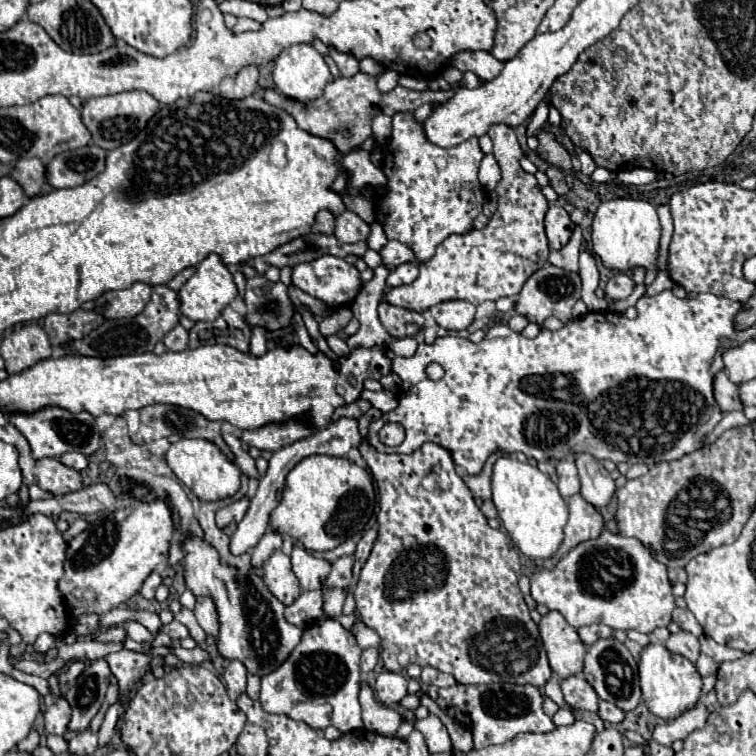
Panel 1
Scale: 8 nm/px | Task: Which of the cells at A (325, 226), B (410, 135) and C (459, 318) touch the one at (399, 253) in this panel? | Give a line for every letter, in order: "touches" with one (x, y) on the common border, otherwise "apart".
A: apart
B: touches (408, 246)
C: apart

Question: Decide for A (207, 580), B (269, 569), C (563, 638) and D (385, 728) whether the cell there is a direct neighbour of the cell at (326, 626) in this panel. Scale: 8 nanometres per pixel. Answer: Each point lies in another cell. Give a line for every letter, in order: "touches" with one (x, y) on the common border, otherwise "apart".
A: touches (288, 657)
B: apart
C: apart
D: touches (360, 704)

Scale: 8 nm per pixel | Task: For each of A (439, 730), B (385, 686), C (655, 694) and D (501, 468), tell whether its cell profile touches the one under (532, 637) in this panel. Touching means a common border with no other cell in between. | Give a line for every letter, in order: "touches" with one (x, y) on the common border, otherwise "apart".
A: apart
B: touches (393, 670)
C: apart
D: touches (512, 540)

